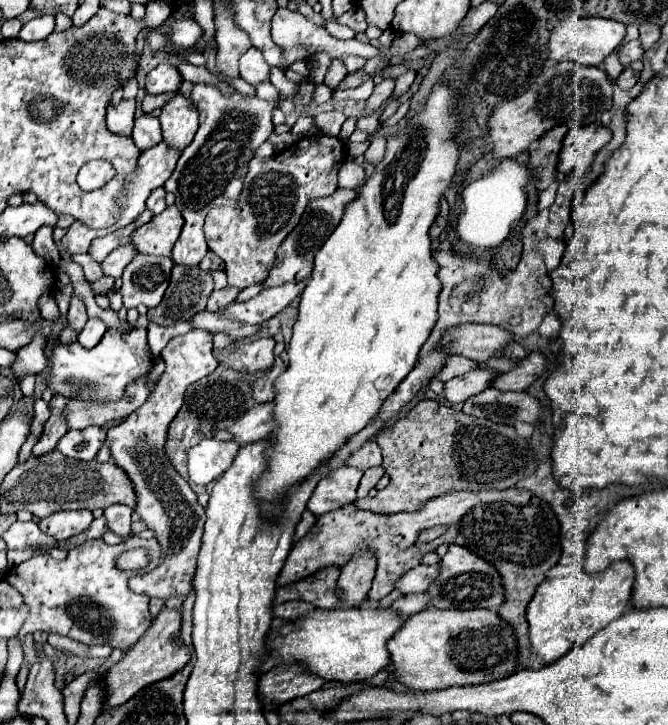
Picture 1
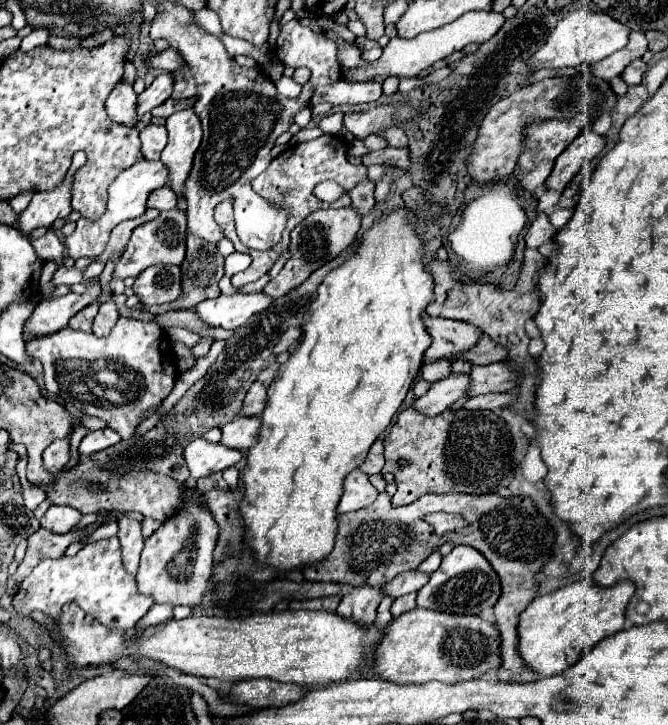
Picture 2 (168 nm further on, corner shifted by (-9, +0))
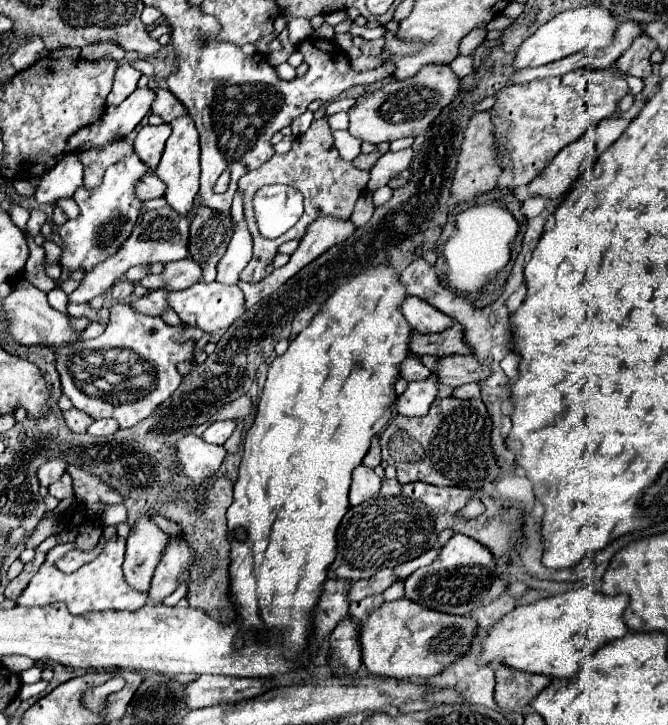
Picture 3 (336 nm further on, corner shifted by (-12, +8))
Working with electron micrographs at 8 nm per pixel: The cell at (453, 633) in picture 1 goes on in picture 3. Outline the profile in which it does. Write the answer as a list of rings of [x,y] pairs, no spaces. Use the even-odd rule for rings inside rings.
[[[406,598],[386,602],[380,608],[374,608],[366,620],[360,622],[360,648],[362,648],[362,664],[368,668],[372,676],[396,678],[396,680],[414,680],[428,678],[442,672],[454,660],[468,652],[468,644],[472,642],[476,632],[476,622],[470,616],[448,616],[442,612],[432,612],[420,604],[412,604]]]

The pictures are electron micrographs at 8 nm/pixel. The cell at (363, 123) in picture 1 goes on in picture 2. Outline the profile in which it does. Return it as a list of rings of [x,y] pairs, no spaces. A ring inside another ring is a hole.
[[[385,128],[381,132],[377,132],[379,136],[383,136],[387,140],[389,146],[407,146],[407,134],[401,128]]]

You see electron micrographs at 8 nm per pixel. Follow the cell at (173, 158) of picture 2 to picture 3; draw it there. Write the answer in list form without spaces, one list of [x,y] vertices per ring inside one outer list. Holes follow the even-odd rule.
[[[182,116],[176,118],[172,124],[172,134],[166,142],[166,150],[164,156],[156,168],[156,176],[166,184],[166,192],[164,198],[166,202],[180,214],[180,216],[188,216],[194,208],[194,196],[198,192],[198,158],[200,158],[200,146],[198,146],[198,132],[196,126],[192,122],[190,116]]]

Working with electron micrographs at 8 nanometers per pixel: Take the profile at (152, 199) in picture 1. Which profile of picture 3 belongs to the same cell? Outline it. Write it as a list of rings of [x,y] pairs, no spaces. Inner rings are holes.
[[[154,172],[144,174],[144,178],[136,182],[136,196],[140,196],[142,202],[164,196],[164,190],[166,190],[166,184]]]

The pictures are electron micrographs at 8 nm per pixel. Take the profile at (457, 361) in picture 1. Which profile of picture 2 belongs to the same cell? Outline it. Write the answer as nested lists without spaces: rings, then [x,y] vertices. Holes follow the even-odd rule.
[[[437,360],[437,362],[431,362],[431,364],[423,364],[421,366],[421,376],[429,382],[443,380],[443,378],[453,374],[451,364],[453,364],[453,360]]]

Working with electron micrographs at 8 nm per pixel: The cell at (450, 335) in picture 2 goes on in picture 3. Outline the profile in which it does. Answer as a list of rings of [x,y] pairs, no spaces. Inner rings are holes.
[[[406,296],[400,306],[400,312],[406,318],[406,322],[410,324],[410,328],[420,334],[442,332],[452,324],[452,320],[448,316],[444,316],[442,312],[438,312],[428,302],[424,302],[416,296]]]

